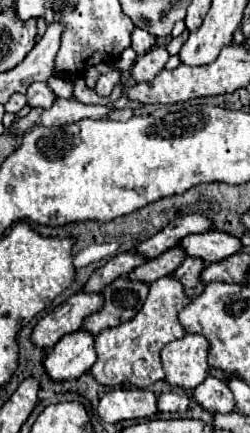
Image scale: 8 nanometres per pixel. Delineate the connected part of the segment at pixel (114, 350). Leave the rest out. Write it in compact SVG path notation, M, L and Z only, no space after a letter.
M167 275L151 283L149 297L137 317L133 317L127 323L121 323L119 327L105 329L95 337L95 349L97 349L97 363L91 367L91 375L101 385L131 385L131 387L149 387L159 379L165 379L163 363L161 363L161 349L175 341L183 339L187 333L183 325L179 323L179 311L187 307L191 299L185 293L185 287L179 279Z

